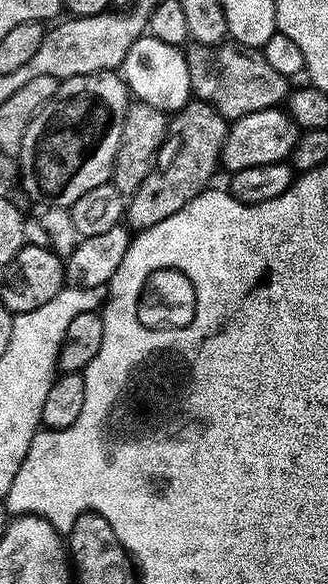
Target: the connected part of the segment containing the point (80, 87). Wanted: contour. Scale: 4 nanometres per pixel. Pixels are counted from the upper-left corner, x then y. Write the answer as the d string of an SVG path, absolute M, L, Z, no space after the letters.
M98 71L92 75L78 75L60 82L57 93L29 121L25 141L18 155L23 173L23 188L36 204L70 208L89 189L108 182L121 145L121 131L129 106L129 84L122 74L115 71Z

